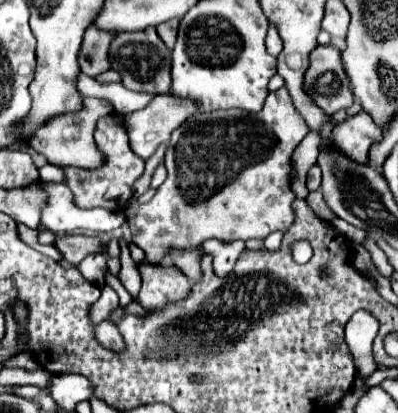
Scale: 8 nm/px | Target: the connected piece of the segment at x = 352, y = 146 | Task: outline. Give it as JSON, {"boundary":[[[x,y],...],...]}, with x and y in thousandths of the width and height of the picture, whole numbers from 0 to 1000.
{"boundary":[[[917,269],[872,283],[862,298],[847,298],[832,317],[832,346],[842,351],[842,361],[897,395],[922,390],[922,366],[937,351],[937,341],[952,341],[952,332],[957,312]]]}

